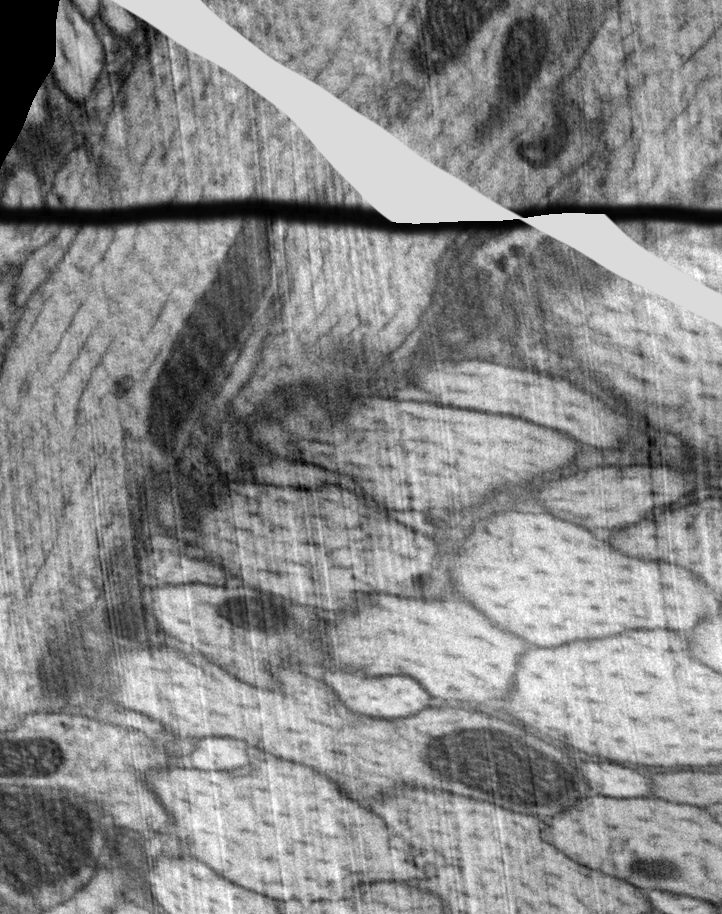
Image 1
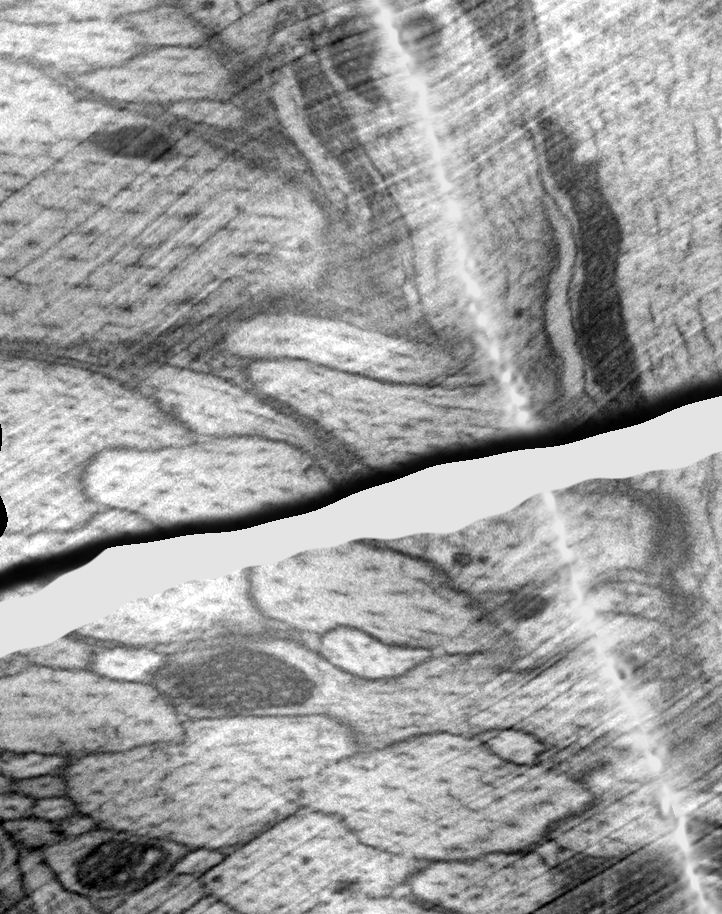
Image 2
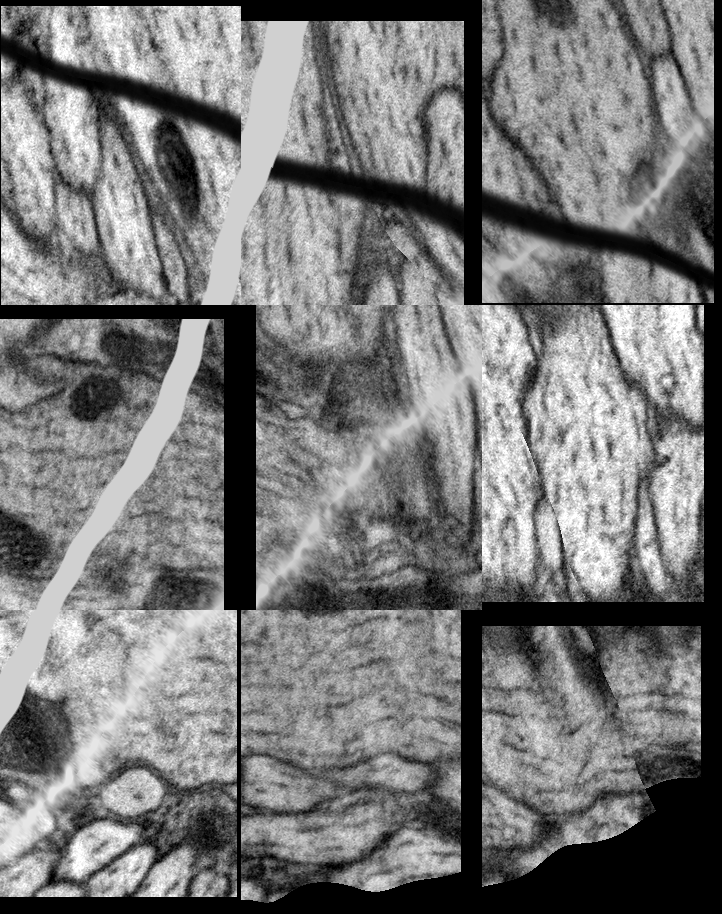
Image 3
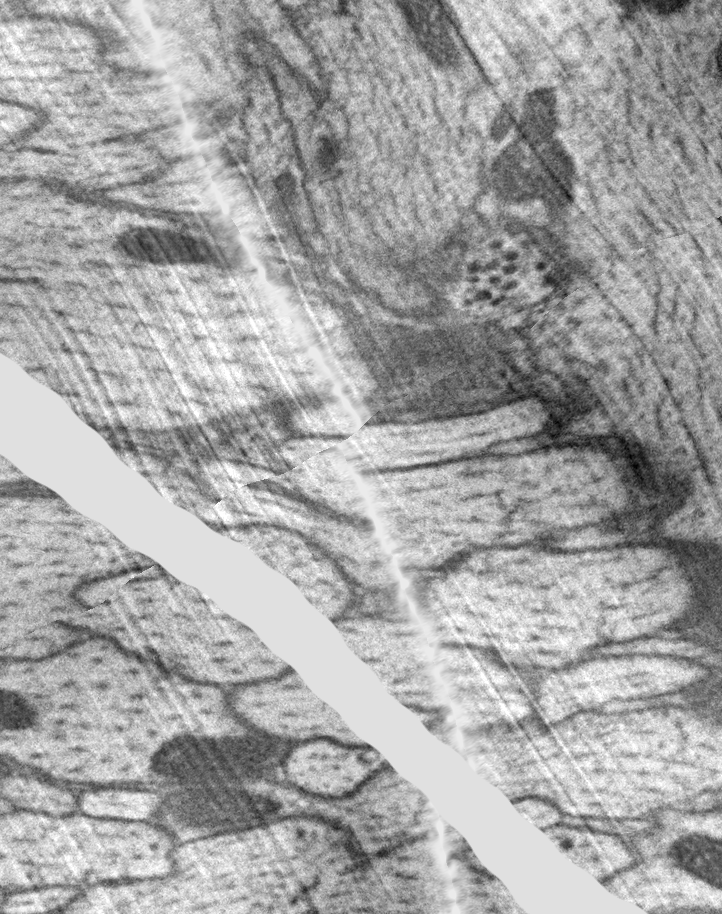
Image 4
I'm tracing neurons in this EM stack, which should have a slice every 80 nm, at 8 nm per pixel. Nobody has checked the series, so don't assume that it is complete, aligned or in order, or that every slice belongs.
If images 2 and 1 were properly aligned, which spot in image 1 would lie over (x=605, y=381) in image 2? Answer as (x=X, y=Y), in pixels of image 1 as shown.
(x=220, y=342)

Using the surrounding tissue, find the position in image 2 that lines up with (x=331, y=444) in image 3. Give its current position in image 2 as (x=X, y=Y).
(x=437, y=245)

